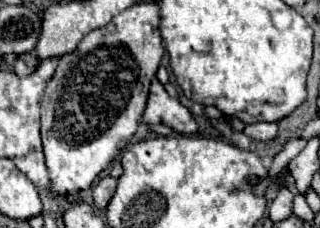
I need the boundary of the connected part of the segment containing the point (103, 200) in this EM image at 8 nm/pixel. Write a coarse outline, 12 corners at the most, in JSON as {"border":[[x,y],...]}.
{"border":[[102,178],[94,186],[96,208],[106,210],[116,192],[116,178]]}

